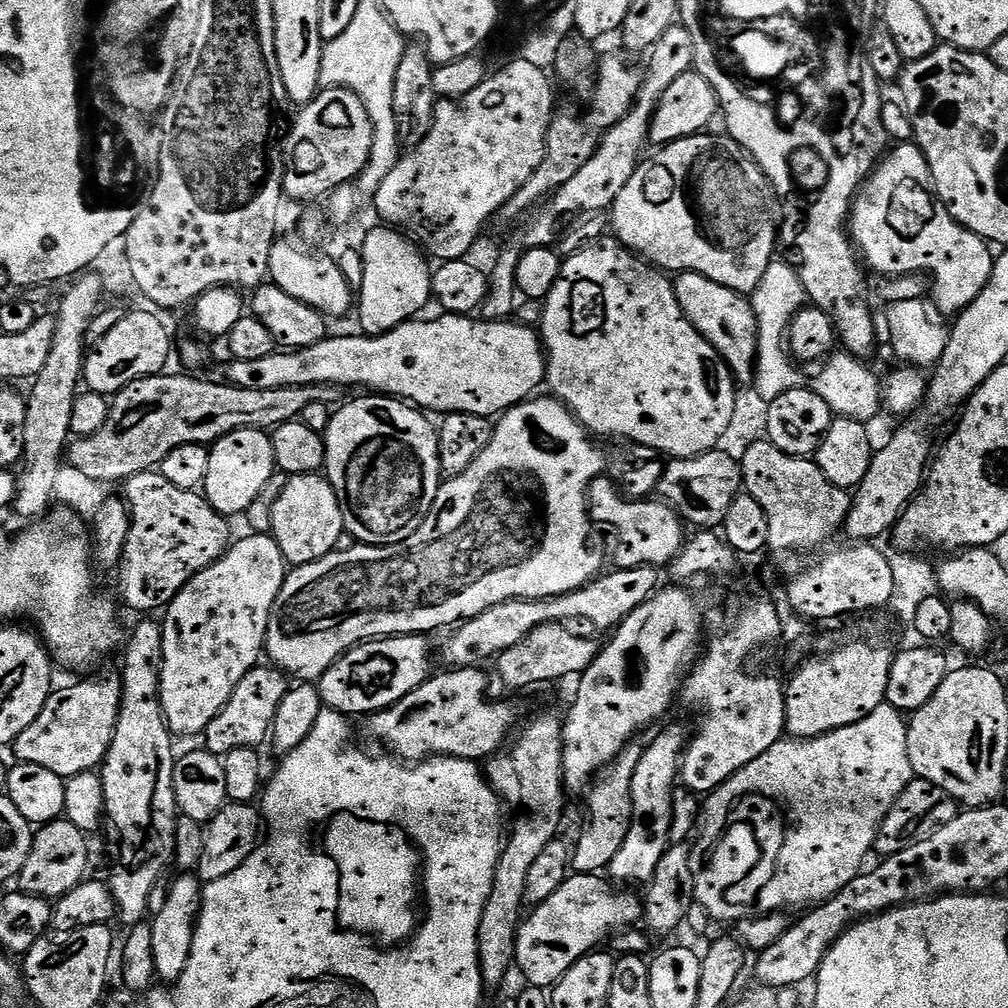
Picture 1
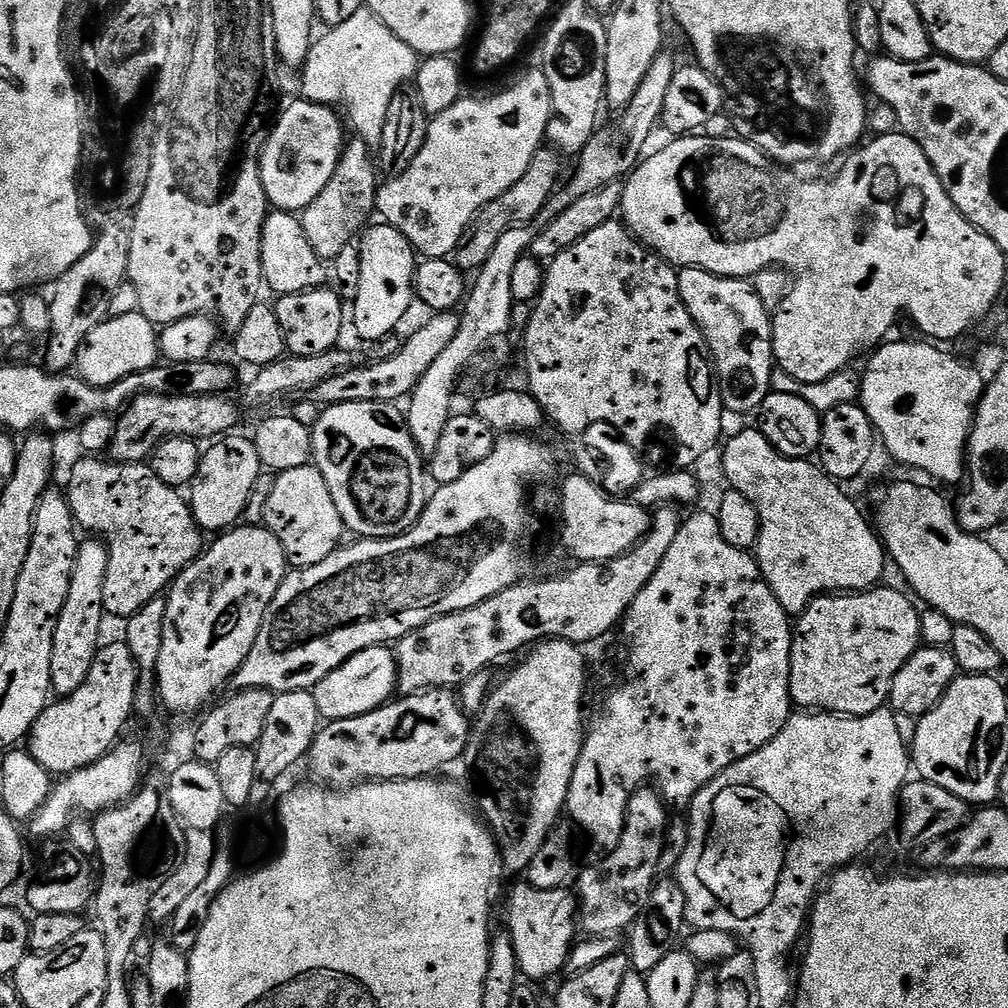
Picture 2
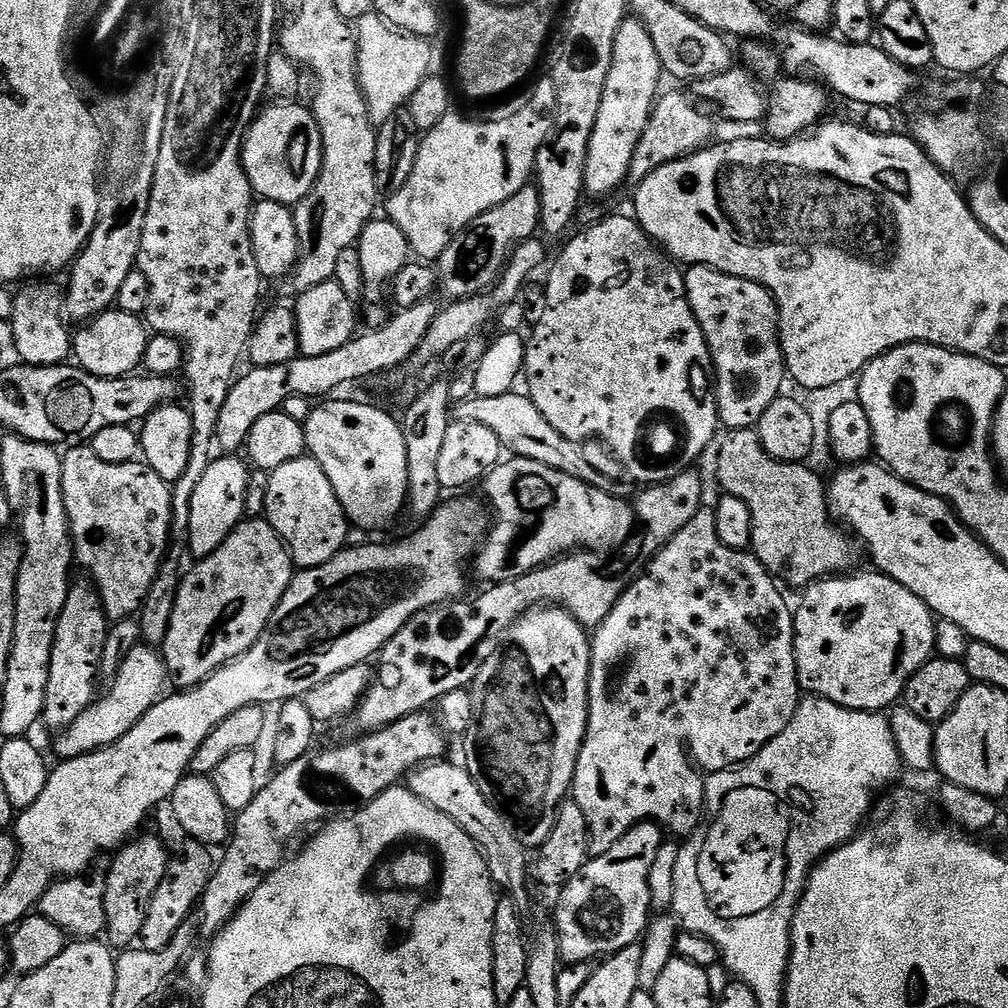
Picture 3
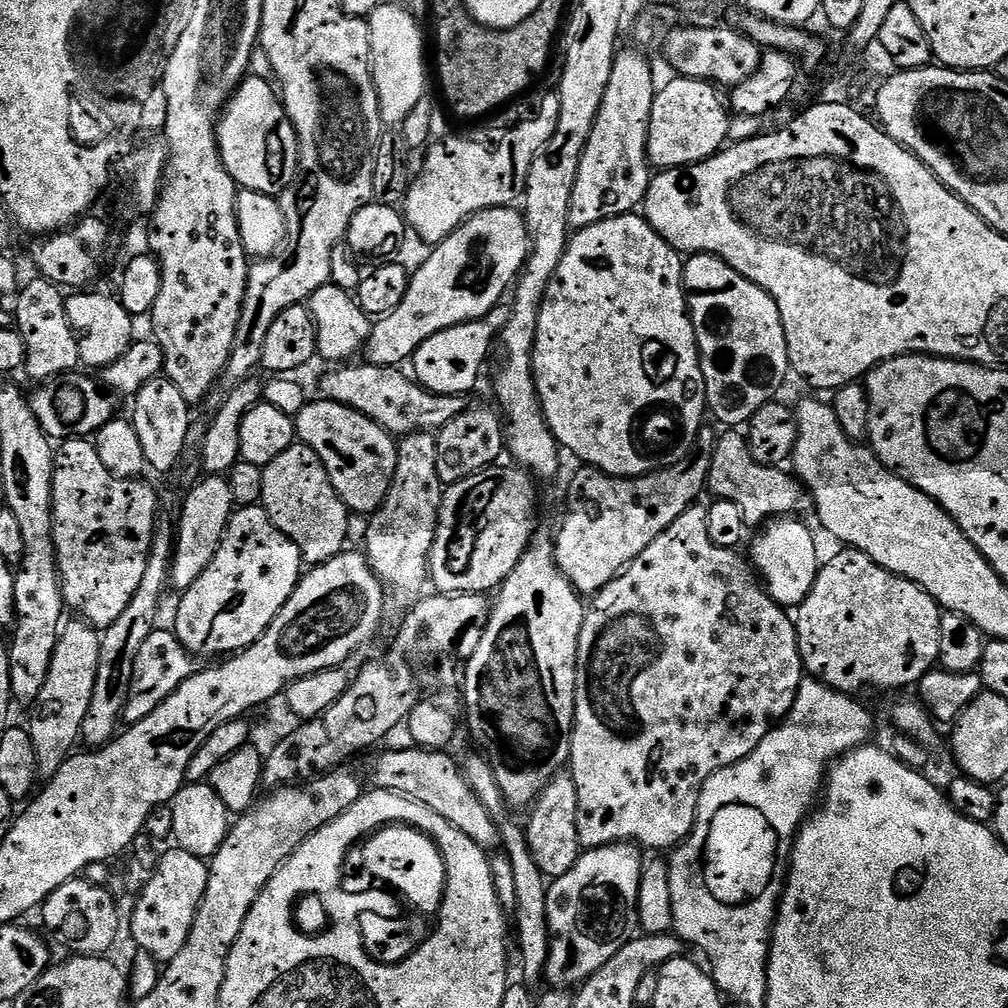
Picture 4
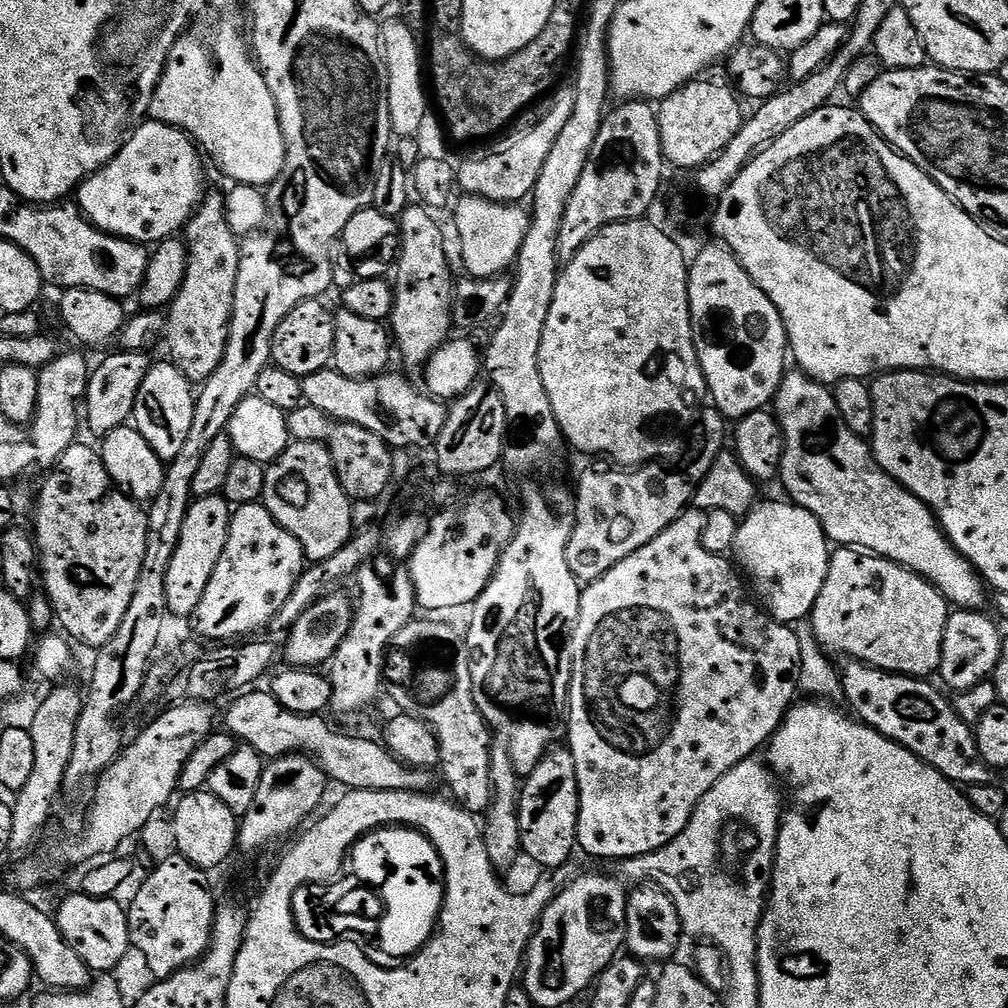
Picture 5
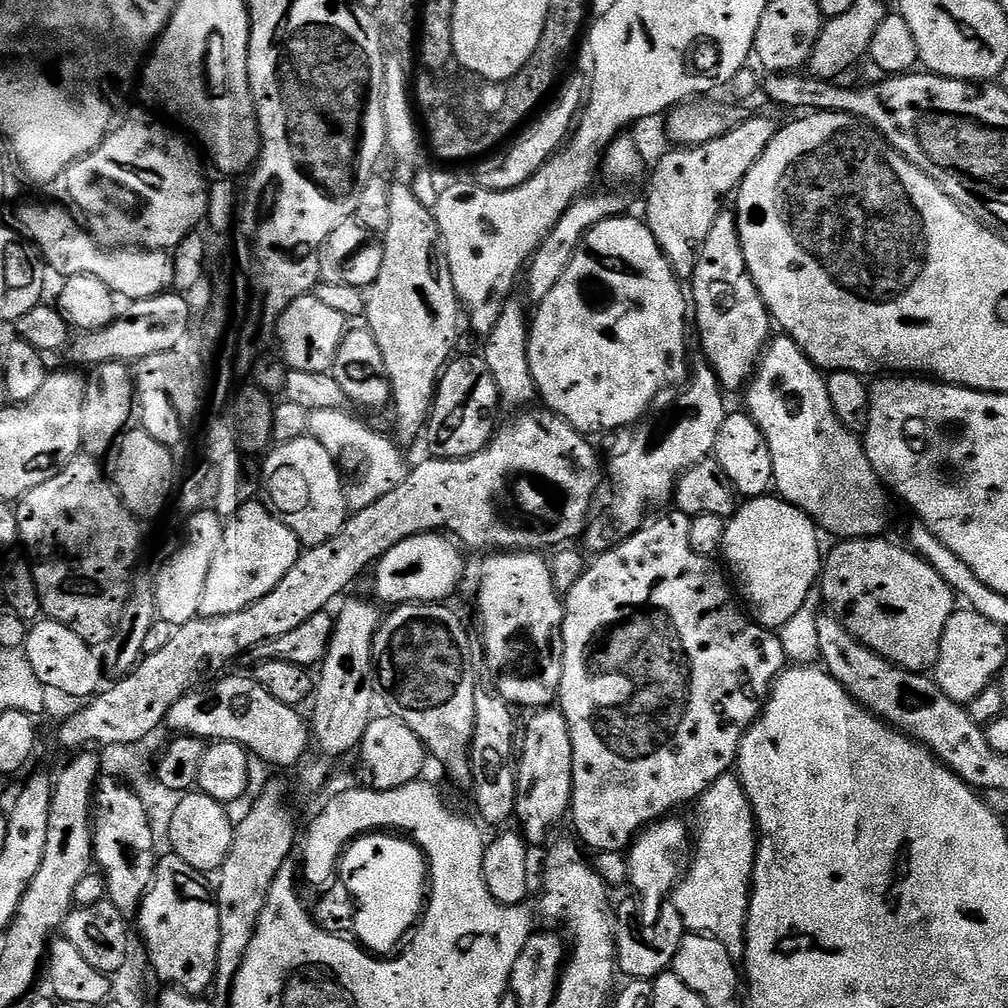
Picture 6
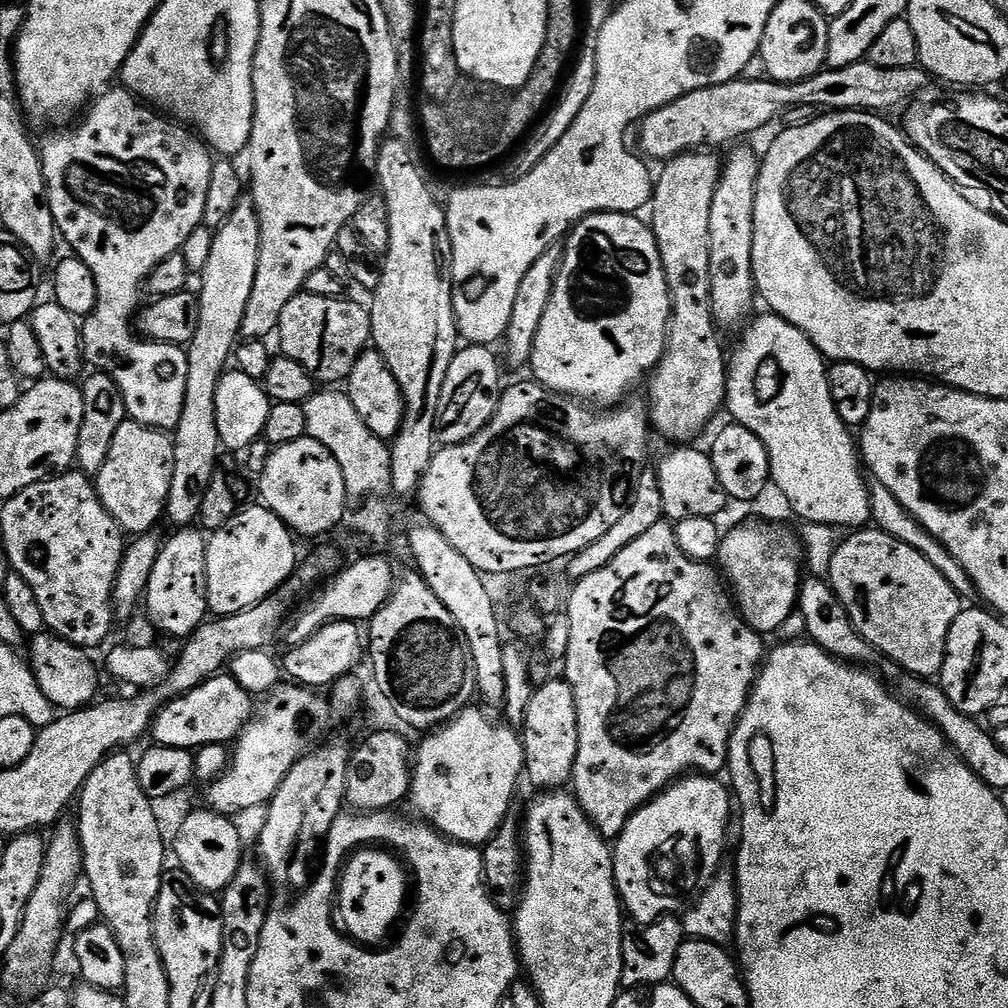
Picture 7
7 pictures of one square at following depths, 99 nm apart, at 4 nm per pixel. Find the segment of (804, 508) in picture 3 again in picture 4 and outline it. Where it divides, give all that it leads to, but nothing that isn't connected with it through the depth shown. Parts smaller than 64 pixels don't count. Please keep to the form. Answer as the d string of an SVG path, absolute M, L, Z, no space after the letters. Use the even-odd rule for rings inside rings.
M728 430L725 432L728 433L721 440L719 437L712 449L712 465L708 471L707 491L709 493L712 491L711 495L713 497L734 502L738 506L738 510L742 510L742 518L749 526L760 526L773 518L791 517L795 513L792 511L800 504L800 492L802 493L800 481L796 479L791 471L785 470L783 467L767 468L758 463L748 448L747 439L741 433L740 436L736 433L739 431Z

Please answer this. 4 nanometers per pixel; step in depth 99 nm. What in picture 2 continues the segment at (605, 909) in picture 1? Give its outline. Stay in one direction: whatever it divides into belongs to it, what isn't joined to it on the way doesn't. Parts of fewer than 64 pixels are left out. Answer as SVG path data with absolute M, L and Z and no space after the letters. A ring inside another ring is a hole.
M527 882L512 888L506 931L512 936L514 954L518 954L520 974L525 981L548 980L555 972L563 973L568 955L578 940L578 896L575 891L568 891L567 887L538 890Z

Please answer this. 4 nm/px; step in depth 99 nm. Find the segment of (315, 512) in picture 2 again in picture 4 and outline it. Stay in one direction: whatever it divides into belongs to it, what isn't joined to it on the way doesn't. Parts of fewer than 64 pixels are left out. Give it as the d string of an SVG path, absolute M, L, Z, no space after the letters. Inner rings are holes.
M299 442L292 444L274 462L270 462L264 470L264 499L262 506L272 519L272 524L286 534L286 538L293 540L300 551L301 561L305 565L315 566L325 564L330 558L340 555L345 551L344 539L348 536L348 519L350 513L348 507L340 501L340 496L334 490L318 454L310 450L305 444Z

